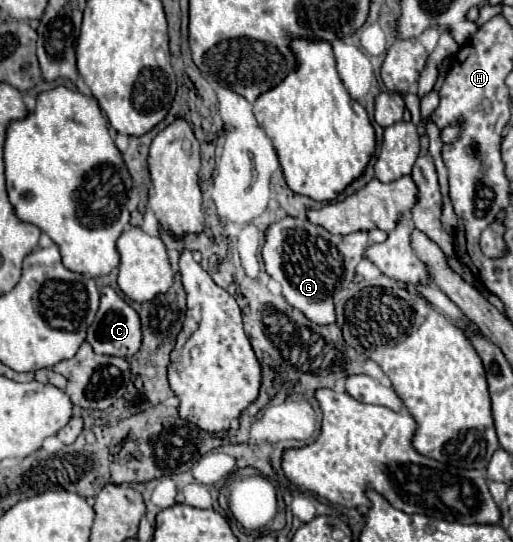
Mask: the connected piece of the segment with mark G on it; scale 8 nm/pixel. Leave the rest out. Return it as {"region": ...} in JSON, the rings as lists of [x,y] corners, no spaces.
{"region":[[[285,217],[267,229],[263,263],[267,273],[281,283],[283,297],[291,307],[299,309],[317,325],[331,325],[337,321],[333,293],[343,283],[343,279],[355,277],[355,267],[365,257],[367,245],[369,237],[365,231],[351,235],[331,235],[321,225],[313,225],[307,219]]]}

